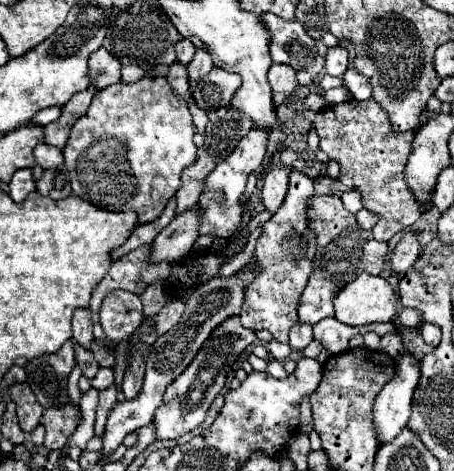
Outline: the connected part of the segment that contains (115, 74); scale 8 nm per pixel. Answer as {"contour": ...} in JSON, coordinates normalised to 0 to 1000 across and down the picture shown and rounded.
{"contour":[[[222,100],[209,113],[200,113],[196,146],[200,146],[200,176],[209,176],[214,189],[231,189],[262,172],[267,134]]]}

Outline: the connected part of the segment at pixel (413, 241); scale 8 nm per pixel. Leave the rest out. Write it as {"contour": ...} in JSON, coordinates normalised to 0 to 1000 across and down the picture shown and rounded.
{"contour":[[[910,495],[910,499],[888,503],[870,520],[861,550],[857,550],[857,567],[870,580],[888,580],[888,575],[905,571],[905,563],[919,554],[919,546],[923,546],[923,503],[919,503],[919,495]]]}

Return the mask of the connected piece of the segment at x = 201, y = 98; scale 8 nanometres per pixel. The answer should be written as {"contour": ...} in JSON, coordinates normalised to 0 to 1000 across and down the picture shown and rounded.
{"contour":[[[469,142],[456,155],[456,168],[438,172],[438,180],[430,180],[425,206],[430,206],[434,223],[452,236],[482,231],[482,227],[504,227],[504,214],[509,214],[513,197],[526,180],[531,180],[526,159]]]}

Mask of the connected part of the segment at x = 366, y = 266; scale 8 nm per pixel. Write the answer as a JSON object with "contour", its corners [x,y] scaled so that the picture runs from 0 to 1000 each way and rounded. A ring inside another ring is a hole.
{"contour":[[[694,414],[681,439],[681,469],[698,495],[698,546],[689,554],[689,580],[676,597],[676,609],[663,626],[659,643],[659,682],[676,682],[694,690],[716,673],[733,673],[733,626],[760,601],[778,597],[791,580],[835,584],[848,567],[852,516],[826,512],[817,490],[791,482],[786,461],[769,452],[751,423],[738,414]]]}

